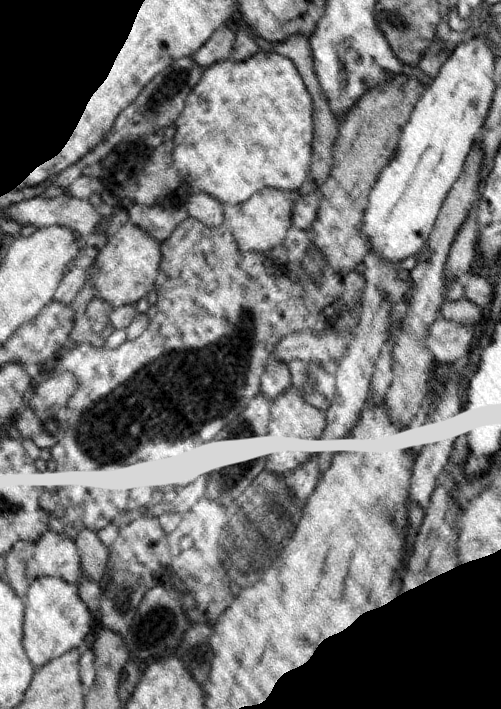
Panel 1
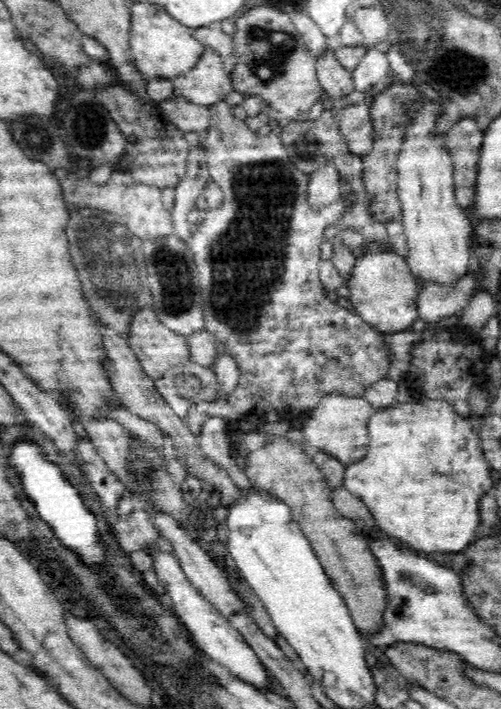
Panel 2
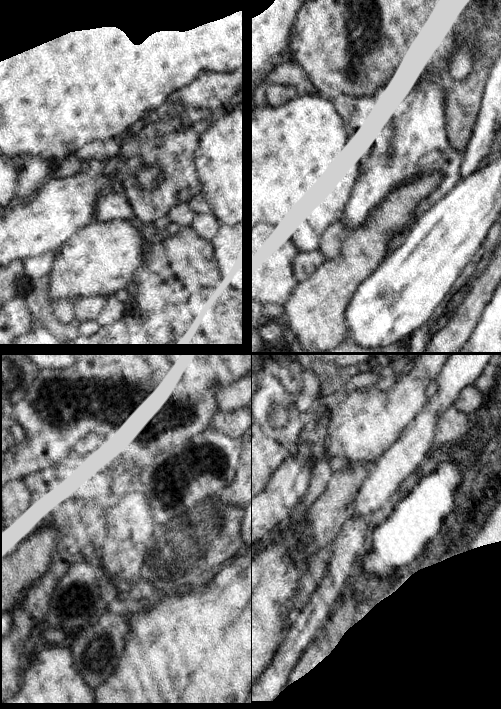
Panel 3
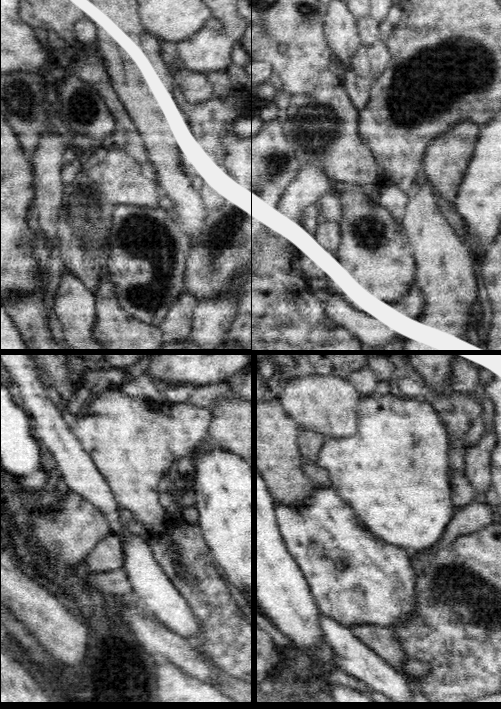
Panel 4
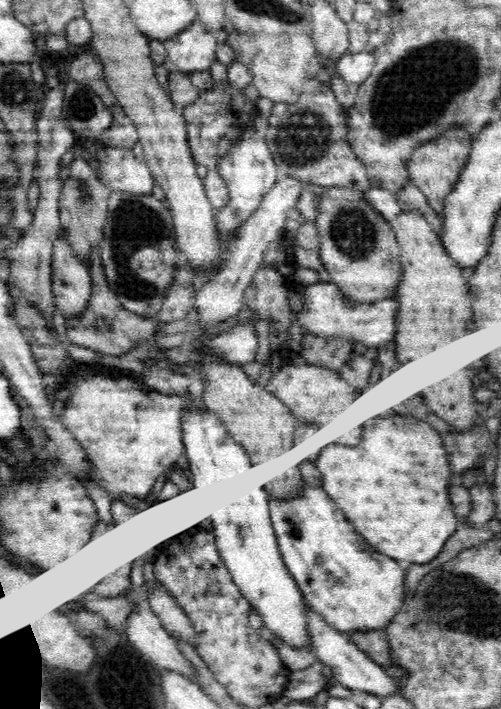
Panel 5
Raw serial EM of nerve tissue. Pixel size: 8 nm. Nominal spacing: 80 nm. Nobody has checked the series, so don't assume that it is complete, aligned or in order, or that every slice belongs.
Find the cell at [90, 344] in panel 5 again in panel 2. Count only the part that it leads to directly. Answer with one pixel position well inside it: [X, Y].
[159, 349]

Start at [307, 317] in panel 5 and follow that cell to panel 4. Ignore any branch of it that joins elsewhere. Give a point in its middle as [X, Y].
[372, 330]

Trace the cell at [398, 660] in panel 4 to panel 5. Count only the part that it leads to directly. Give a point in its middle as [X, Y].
[374, 644]

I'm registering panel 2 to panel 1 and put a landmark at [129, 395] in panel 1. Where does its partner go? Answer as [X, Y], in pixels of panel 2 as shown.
[280, 226]

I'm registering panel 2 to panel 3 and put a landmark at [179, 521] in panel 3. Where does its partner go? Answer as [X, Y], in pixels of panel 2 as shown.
[127, 256]

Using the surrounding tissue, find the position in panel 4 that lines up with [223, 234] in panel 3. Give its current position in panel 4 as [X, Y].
[350, 394]

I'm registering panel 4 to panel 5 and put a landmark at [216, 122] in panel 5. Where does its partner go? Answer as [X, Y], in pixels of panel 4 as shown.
[229, 119]

